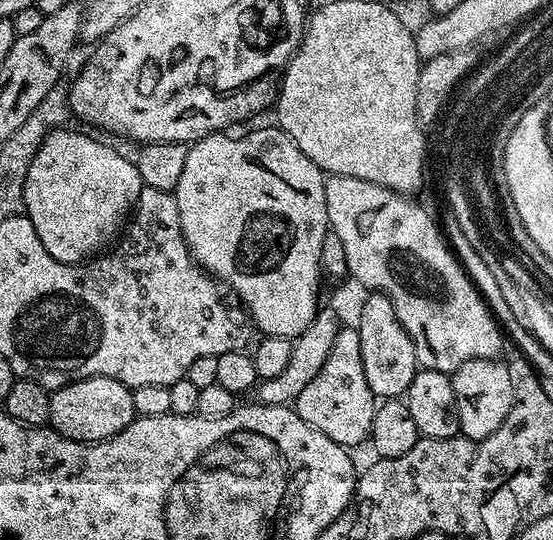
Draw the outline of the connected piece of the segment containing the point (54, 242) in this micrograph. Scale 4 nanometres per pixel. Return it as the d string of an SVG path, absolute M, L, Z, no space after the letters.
M67 129L52 130L35 149L23 185L23 209L37 236L41 236L45 252L49 252L53 260L82 264L94 259L100 251L116 241L117 235L124 229L129 215L134 211L135 202L141 196L144 185L130 157L118 154L113 147L106 146L79 130Z

